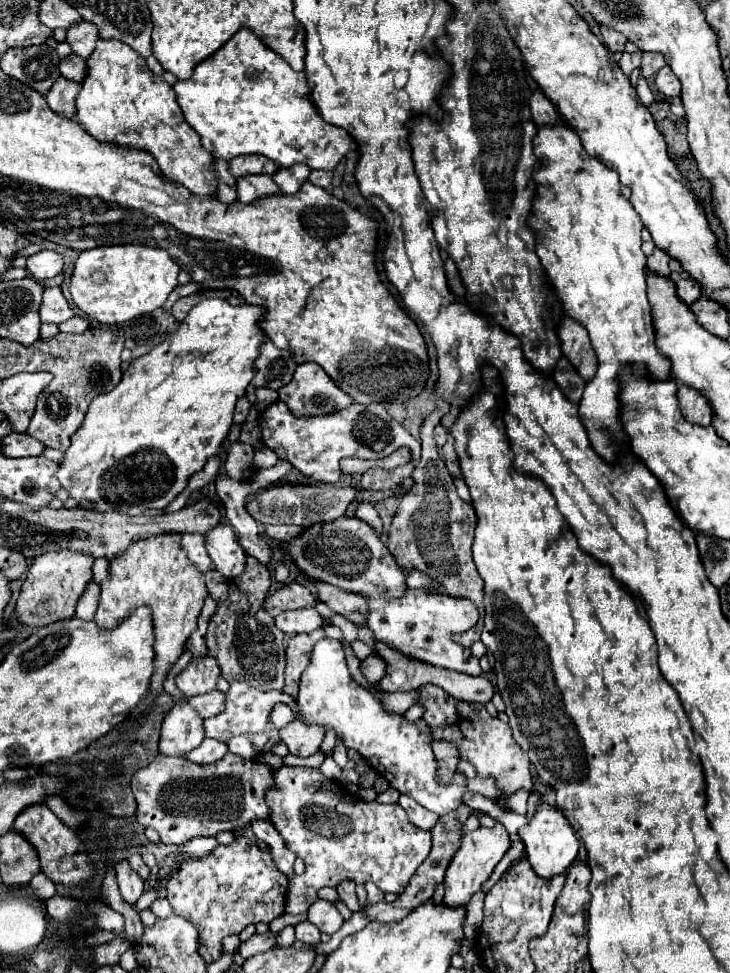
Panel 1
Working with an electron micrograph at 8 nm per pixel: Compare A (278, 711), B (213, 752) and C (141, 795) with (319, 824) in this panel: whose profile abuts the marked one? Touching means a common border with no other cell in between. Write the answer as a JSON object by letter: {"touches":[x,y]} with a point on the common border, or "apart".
{"A":"apart","B":"apart","C":{"touches":[264,797]}}

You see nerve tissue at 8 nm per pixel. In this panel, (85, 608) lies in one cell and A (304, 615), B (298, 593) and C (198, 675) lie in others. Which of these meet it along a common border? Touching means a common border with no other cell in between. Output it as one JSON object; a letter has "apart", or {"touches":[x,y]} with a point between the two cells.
{"A":"apart","B":"apart","C":"apart"}

